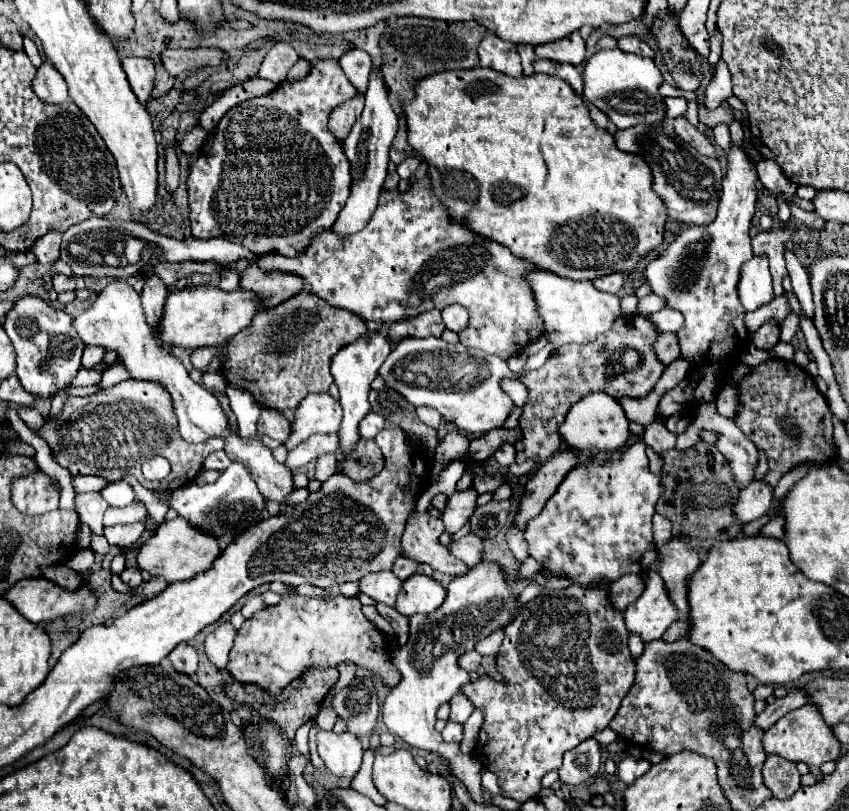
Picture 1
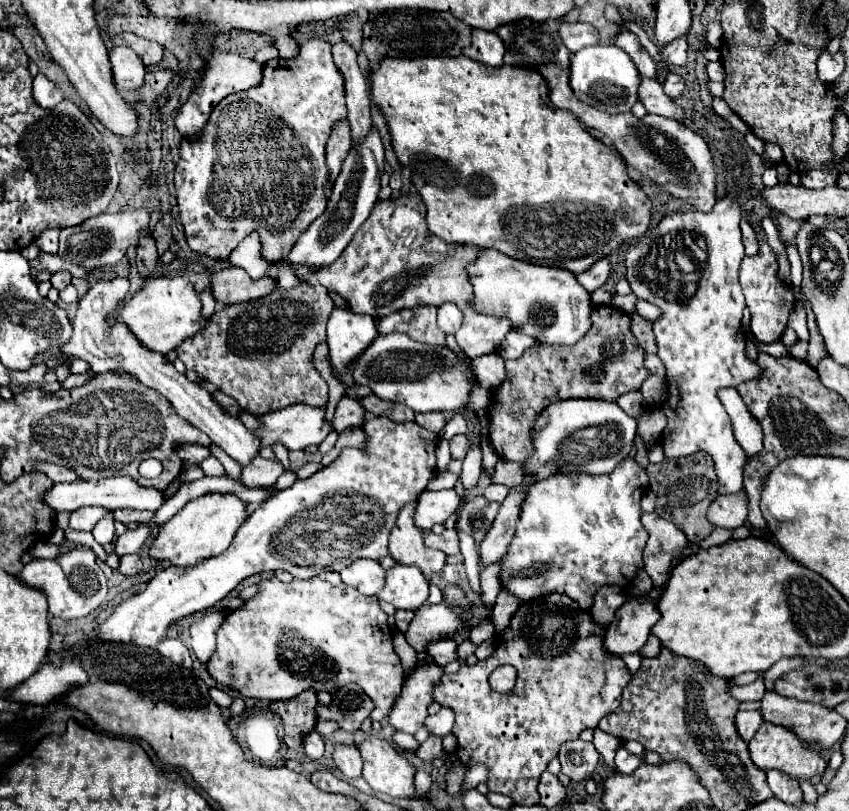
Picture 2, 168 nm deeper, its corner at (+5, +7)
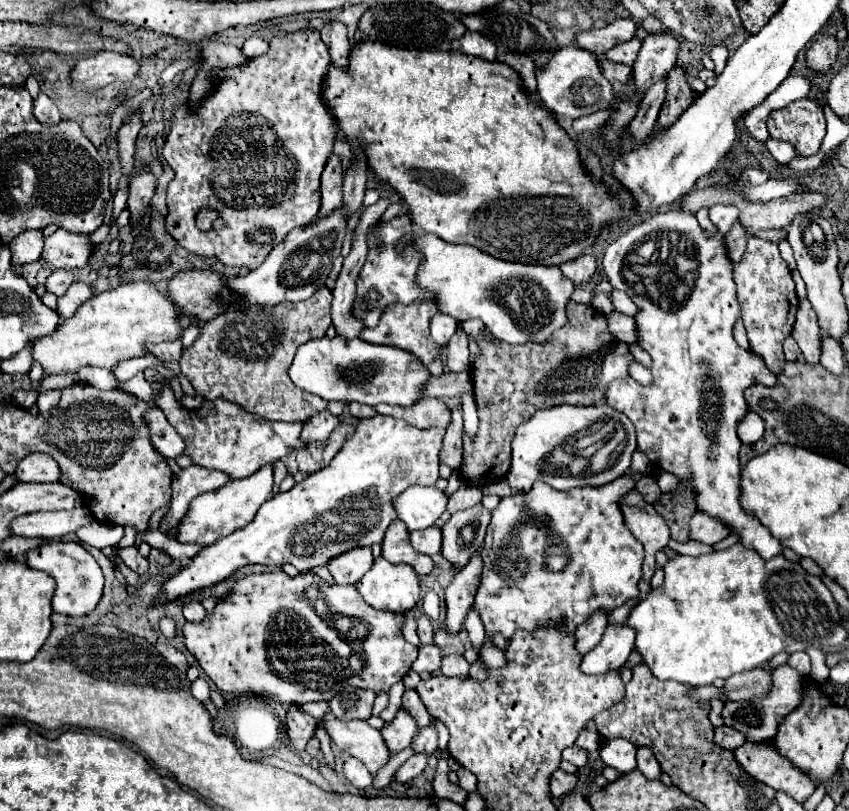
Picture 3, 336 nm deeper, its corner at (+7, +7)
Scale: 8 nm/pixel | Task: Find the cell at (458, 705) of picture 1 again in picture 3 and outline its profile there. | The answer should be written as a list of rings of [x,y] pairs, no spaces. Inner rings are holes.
[[[433,724],[417,728],[417,734],[413,738],[413,748],[415,752],[435,752],[437,750],[437,728]]]

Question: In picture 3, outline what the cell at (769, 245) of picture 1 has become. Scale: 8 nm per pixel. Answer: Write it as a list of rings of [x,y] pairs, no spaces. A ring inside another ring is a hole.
[[[735,224],[729,234],[725,236],[725,244],[729,250],[729,258],[733,262],[739,262],[741,256],[745,254],[745,244],[747,244],[747,232],[741,228],[741,224]]]

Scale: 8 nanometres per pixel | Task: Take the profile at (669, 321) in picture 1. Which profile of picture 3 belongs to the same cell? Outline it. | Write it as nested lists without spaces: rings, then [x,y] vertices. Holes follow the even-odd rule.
[[[613,290],[611,292],[611,300],[615,304],[615,310],[623,312],[623,314],[629,314],[629,316],[635,316],[637,314],[637,308],[633,304],[633,300],[629,300],[629,296],[625,292],[619,292],[619,290]]]

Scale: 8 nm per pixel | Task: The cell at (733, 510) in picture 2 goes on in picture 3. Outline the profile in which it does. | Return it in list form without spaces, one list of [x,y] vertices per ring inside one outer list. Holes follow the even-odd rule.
[[[695,512],[691,518],[691,540],[699,540],[703,544],[717,544],[729,536],[729,528],[725,524],[713,520],[713,516],[705,516],[705,512]]]

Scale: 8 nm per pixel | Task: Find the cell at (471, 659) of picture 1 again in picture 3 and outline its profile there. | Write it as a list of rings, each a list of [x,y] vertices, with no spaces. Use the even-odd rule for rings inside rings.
[[[421,644],[419,646],[419,656],[413,662],[413,670],[417,674],[421,672],[437,672],[441,668],[441,658],[443,652],[437,644]]]

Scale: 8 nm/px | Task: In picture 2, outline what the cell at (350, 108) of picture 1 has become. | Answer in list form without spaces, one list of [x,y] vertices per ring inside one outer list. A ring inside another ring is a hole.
[[[347,120],[339,122],[335,126],[335,132],[331,134],[331,140],[327,144],[327,168],[329,168],[329,180],[331,184],[335,184],[343,162],[351,150],[351,130],[347,128]]]

